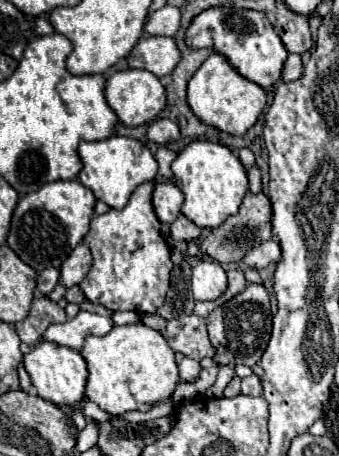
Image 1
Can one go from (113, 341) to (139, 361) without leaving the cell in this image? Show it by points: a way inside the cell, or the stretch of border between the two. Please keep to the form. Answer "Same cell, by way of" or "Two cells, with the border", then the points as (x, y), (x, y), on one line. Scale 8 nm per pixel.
Same cell, by way of (109, 344)

